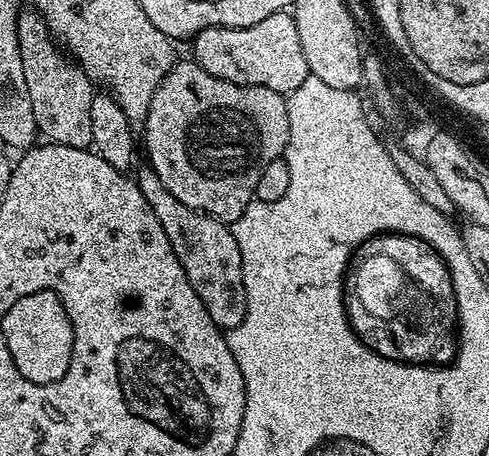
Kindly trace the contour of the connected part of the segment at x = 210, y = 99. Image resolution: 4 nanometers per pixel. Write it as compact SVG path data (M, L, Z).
M181 60L174 61L171 72L167 72L167 76L159 84L159 88L151 100L151 108L147 112L147 120L143 123L143 130L145 130L143 154L149 157L149 162L147 162L148 169L153 170L155 176L159 176L159 180L163 180L163 188L167 188L167 192L171 192L171 196L175 196L175 200L179 200L179 204L187 204L187 208L197 210L200 214L209 214L223 223L232 224L235 220L239 220L239 216L243 216L243 212L247 212L249 205L255 201L257 185L259 184L259 172L263 172L263 168L267 168L267 164L271 164L271 160L284 155L289 143L288 107L289 103L286 95L279 92L271 92L271 88L231 84L231 80L219 80L219 76L211 76L211 72L203 69L198 62L192 60L186 60L186 62L181 62Z

